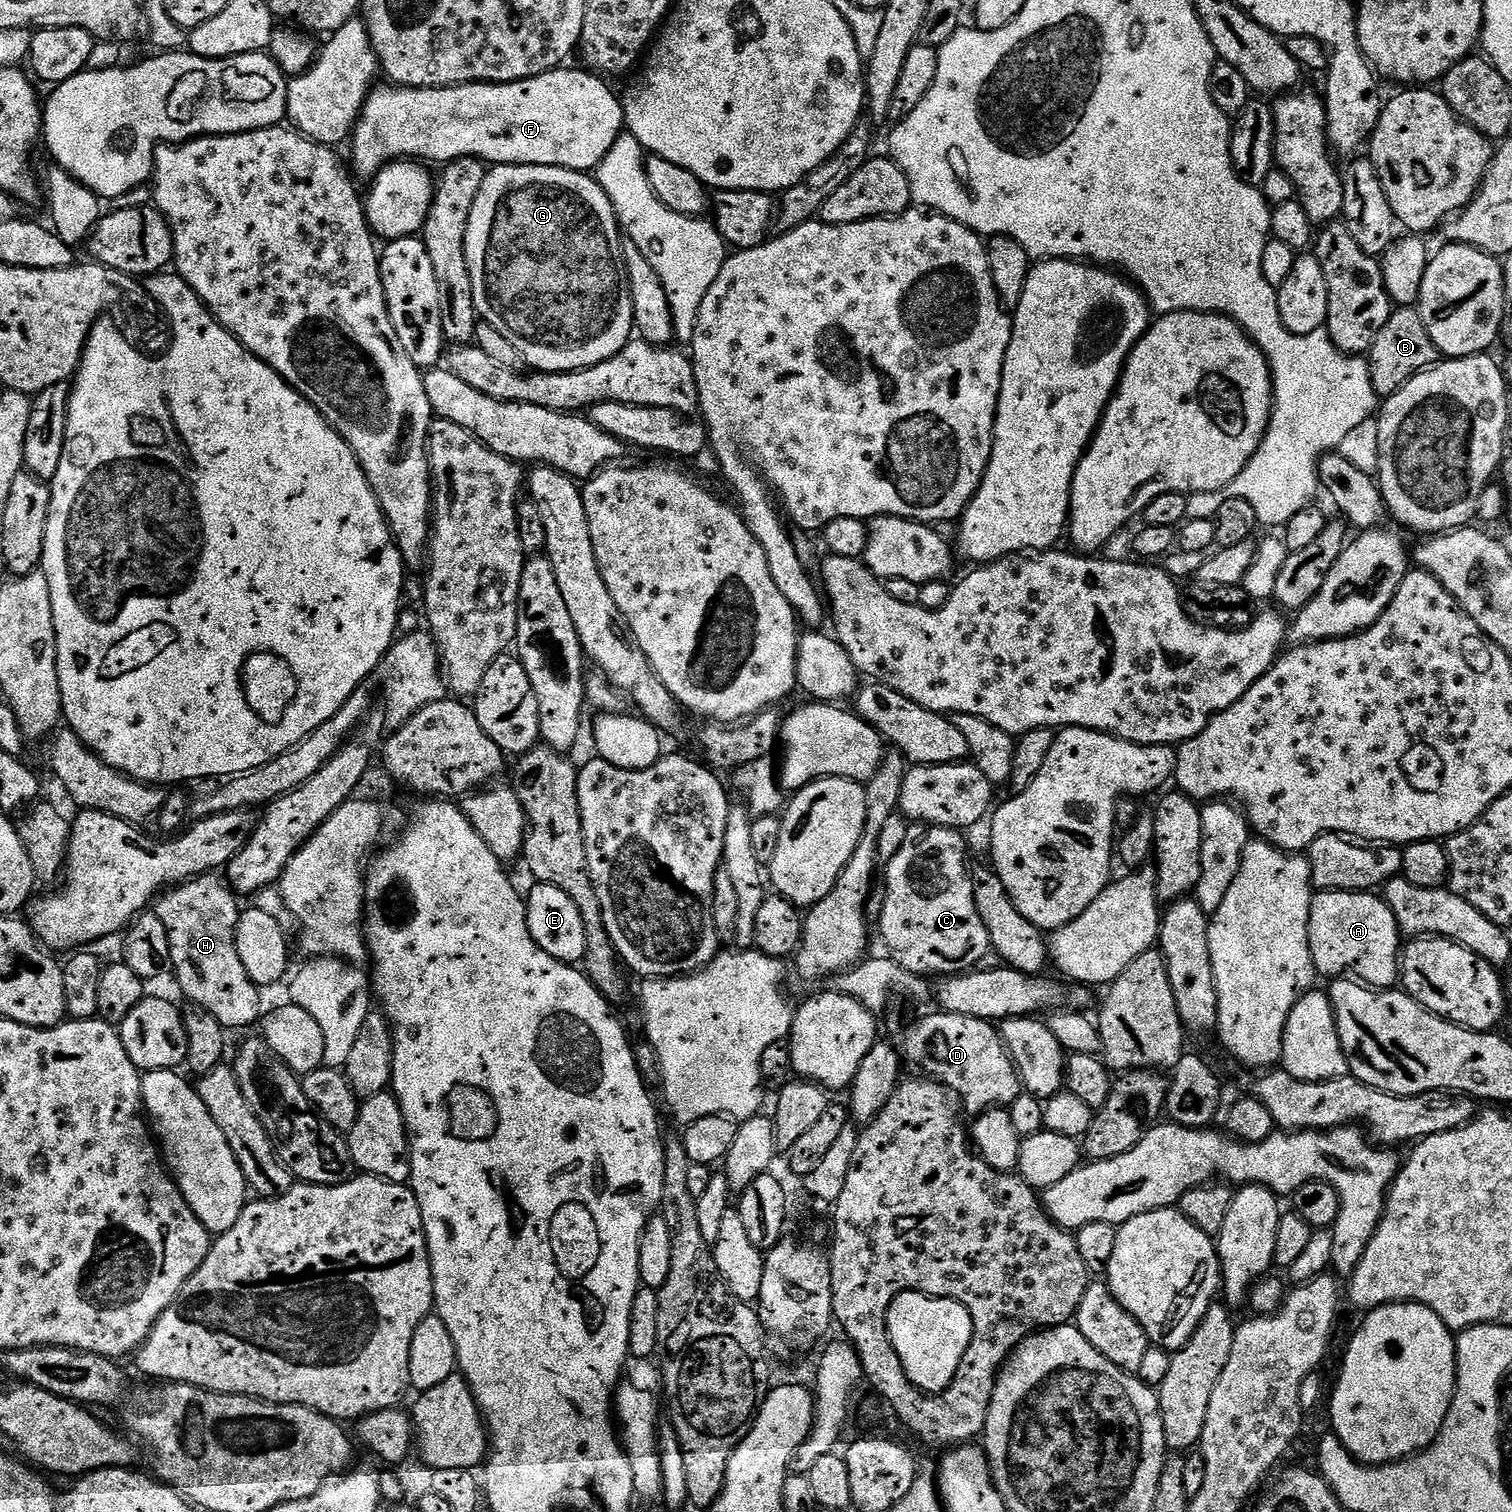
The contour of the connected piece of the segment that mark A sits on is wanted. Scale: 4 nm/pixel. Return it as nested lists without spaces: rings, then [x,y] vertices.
[[[1317,891],[1310,906],[1310,954],[1321,977],[1344,978],[1351,974],[1357,981],[1377,990],[1392,990],[1402,976],[1402,933],[1383,895],[1367,892]]]

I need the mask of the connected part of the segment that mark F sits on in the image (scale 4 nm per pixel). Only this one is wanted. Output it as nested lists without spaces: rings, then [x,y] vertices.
[[[561,66],[552,69],[551,72],[544,72],[534,78],[525,80],[515,80],[509,84],[455,84],[449,88],[401,88],[399,86],[387,86],[388,88],[373,87],[368,94],[368,100],[364,104],[364,109],[360,112],[360,119],[356,122],[356,127],[352,129],[350,145],[352,144],[352,164],[356,167],[355,175],[376,177],[386,164],[393,163],[401,158],[415,158],[420,162],[429,162],[428,160],[440,160],[447,162],[449,160],[460,160],[463,156],[475,156],[489,165],[497,164],[537,164],[538,166],[558,166],[559,168],[569,168],[575,172],[591,173],[599,168],[600,164],[610,154],[614,142],[625,131],[624,106],[619,95],[616,96],[608,89],[607,79],[593,74],[591,71],[583,70],[579,72],[576,68]]]

